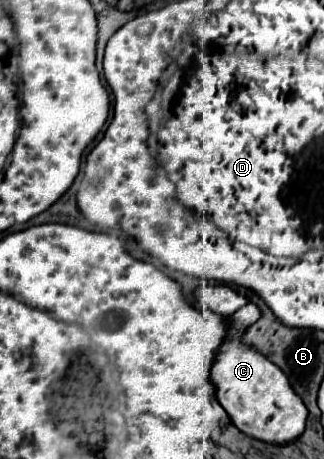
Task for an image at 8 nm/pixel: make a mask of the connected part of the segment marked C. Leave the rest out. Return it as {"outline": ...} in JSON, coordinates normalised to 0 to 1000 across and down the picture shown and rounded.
{"outline":[[[775,660],[701,691],[701,730],[682,752],[664,760],[657,791],[657,834],[670,843],[670,869],[719,913],[719,922],[762,948],[824,961],[824,965],[886,965],[910,961],[941,939],[948,887],[904,852],[886,817],[849,795],[830,791],[799,765],[762,756],[738,743],[744,725],[799,695],[799,673]]]}

